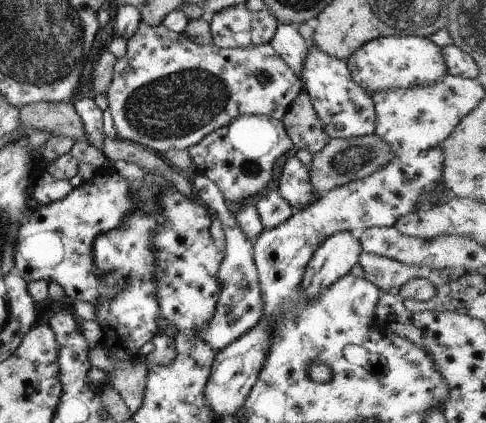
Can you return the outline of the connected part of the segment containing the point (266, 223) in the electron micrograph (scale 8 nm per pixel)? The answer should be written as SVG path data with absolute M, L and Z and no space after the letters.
M264 191L253 200L262 229L270 230L293 214L293 208L276 191Z

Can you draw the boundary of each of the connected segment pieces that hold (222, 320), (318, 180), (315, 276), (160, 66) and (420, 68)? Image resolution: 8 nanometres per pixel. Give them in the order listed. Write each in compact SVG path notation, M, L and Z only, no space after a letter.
M229 224L223 228L225 246L223 259L217 268L218 298L214 308L213 317L194 334L213 351L222 350L239 336L258 324L261 317L262 301L258 288L257 274L252 262L251 248L253 240L245 236L237 224Z
M375 134L349 139L331 139L325 147L312 154L308 176L312 194L319 198L336 187L341 187L354 179L361 179L382 168L392 159L388 147Z
M337 231L323 240L302 275L300 286L308 299L315 299L333 282L346 276L357 263L360 252L356 233Z
M140 23L135 33L127 39L127 52L123 58L119 58L113 64L111 72L111 81L106 89L106 102L109 112L111 113L112 124L117 138L138 143L145 149L153 151L155 154L163 155L167 150L189 149L193 147L203 136L211 133L214 129L230 124L231 120L240 115L262 115L281 121L288 107L293 103L293 100L302 92L303 84L297 79L292 71L282 62L282 59L273 51L269 44L258 45L250 48L216 48L211 43L209 45L195 45L192 41L185 39L181 33L167 30L161 24L158 26L149 27Z
M414 35L372 39L353 52L345 64L352 80L367 94L398 87L407 89L414 85L432 84L442 80L447 74L440 48L426 37Z

